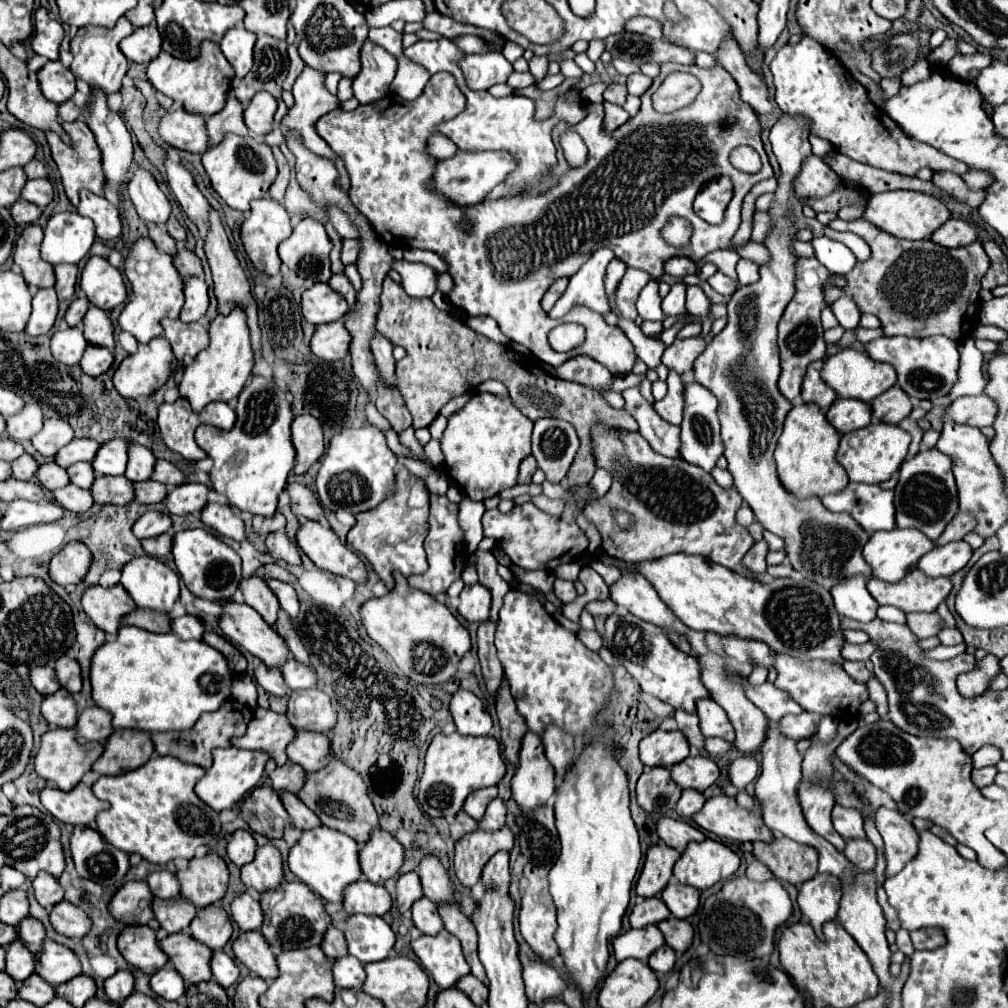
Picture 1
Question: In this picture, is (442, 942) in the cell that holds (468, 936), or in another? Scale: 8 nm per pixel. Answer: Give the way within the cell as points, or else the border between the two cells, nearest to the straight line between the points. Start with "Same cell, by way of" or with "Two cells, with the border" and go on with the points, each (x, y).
Two cells, with the border (444, 928), (451, 935), (455, 935), (461, 942), (470, 972)

